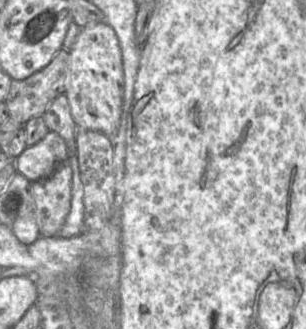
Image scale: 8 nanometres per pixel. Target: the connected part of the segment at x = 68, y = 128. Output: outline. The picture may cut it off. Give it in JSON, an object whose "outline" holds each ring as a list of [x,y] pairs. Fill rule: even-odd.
{"outline":[[[65,94],[56,97],[42,115],[50,131],[57,133],[75,154],[76,122],[74,121]]]}

